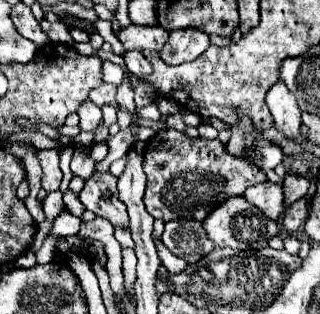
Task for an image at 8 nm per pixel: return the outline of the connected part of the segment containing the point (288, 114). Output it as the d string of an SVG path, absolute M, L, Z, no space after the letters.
M276 82L268 90L266 104L268 104L270 114L274 118L274 128L280 130L290 140L298 138L298 134L300 134L300 108L296 104L296 98L288 92L288 88L282 82Z

